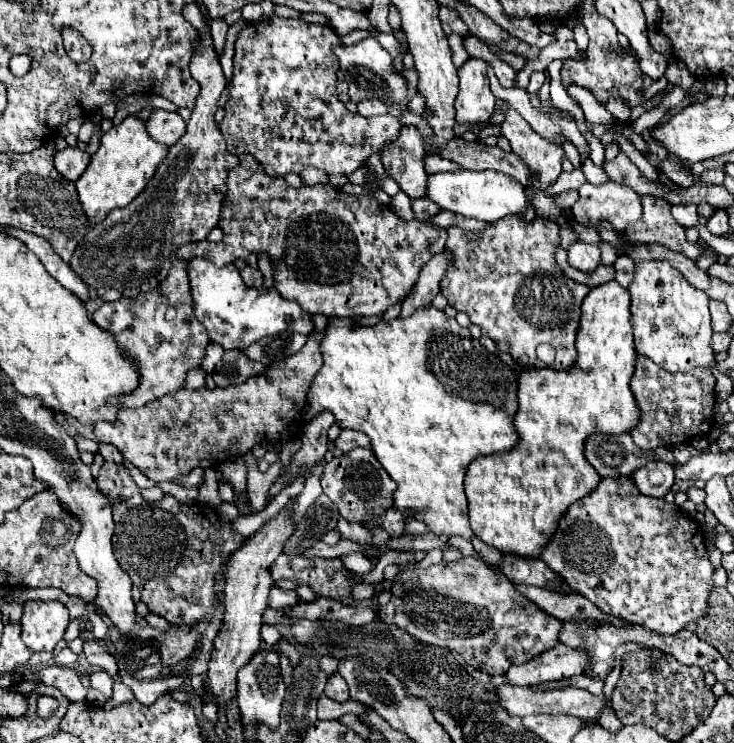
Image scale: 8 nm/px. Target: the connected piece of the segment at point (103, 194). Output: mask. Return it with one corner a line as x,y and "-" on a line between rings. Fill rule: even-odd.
128,117
118,127
112,127
108,133
104,133
98,151
90,157
90,165
76,181
78,199
86,219
90,219
90,223
100,223
112,209
126,207
146,187
166,153
168,145
154,143
148,137
144,121
138,117

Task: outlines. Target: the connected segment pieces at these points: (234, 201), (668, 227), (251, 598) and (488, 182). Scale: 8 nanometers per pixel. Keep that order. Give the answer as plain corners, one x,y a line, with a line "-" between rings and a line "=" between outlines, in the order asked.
238,155
238,159
238,167
230,169
226,179
228,189
222,203
222,219
218,221
224,239
218,243
210,243
206,239
186,243
178,247
176,257
184,261
202,257
224,267
234,259
248,257
250,253
268,253
274,265
274,289
284,299
298,303
310,315
370,317
384,313
390,305
404,299
412,291
424,263
444,251
446,229
442,227
434,227
424,221
404,221
374,197
354,197
336,187
304,185
294,189
280,177
268,177
254,157
=
642,195
642,207
644,207
642,219
626,227
630,243
658,243
672,251
688,255
694,261
698,259
700,247
686,241
684,227
674,221
668,201
=
290,507
266,523
258,533
254,533
238,551
232,553
228,567
224,569
226,587
224,587
224,627
214,641
212,659
208,665
208,679
204,681
206,689
214,695
216,701
228,701
236,695
236,673
244,667
250,657
256,653
262,637
262,613
268,607
268,591
272,587
270,565
282,553
286,539
292,535
294,525
290,523
=
450,171
450,173
434,173
428,175
426,197
434,201
438,207
460,213
464,217
482,219
482,221
500,221
508,215
518,215
526,209
528,199
524,195
524,187
508,175
500,175
496,171

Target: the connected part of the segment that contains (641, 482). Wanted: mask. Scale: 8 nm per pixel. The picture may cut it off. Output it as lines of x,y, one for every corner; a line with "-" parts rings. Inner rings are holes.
652,461
646,463
646,467
638,467
634,471
634,485
642,495
648,497
664,497
674,483
674,471
672,465

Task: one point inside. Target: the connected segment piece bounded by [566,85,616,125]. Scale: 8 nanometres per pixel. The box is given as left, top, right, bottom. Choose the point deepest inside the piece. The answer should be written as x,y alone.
595,112

